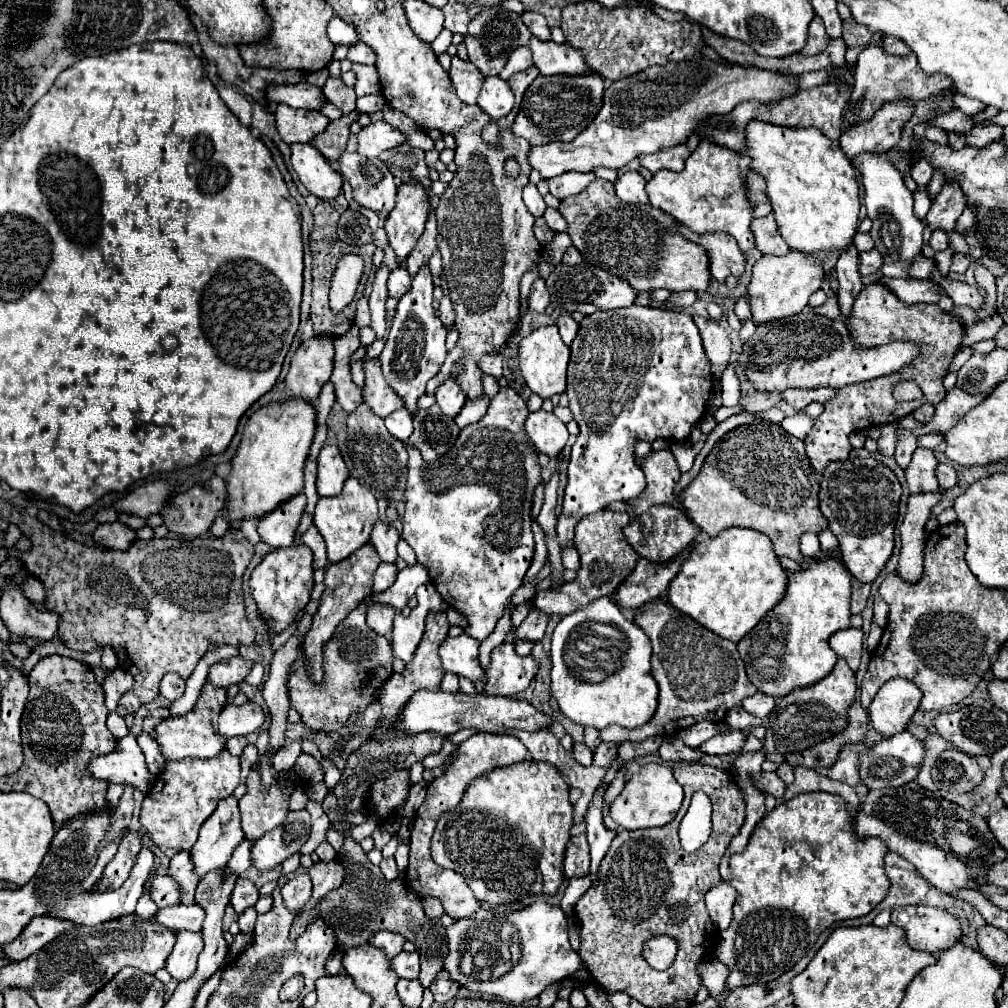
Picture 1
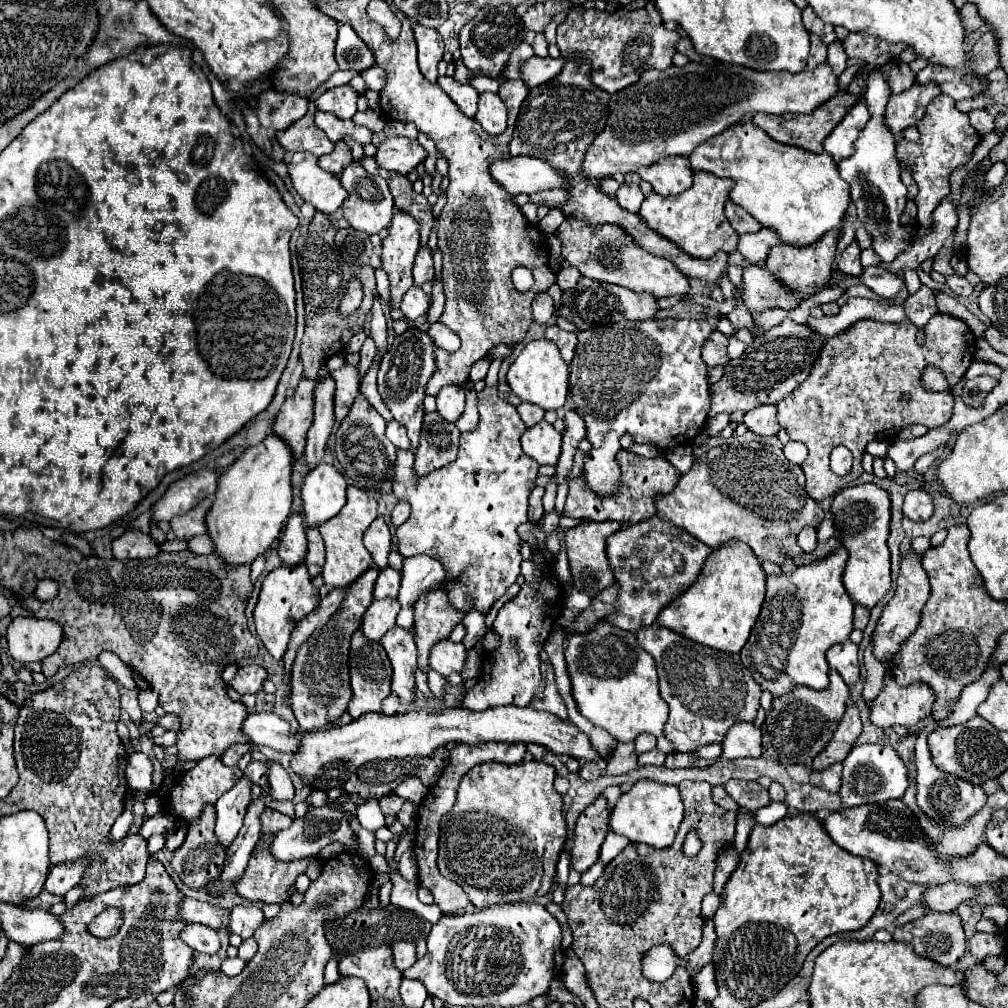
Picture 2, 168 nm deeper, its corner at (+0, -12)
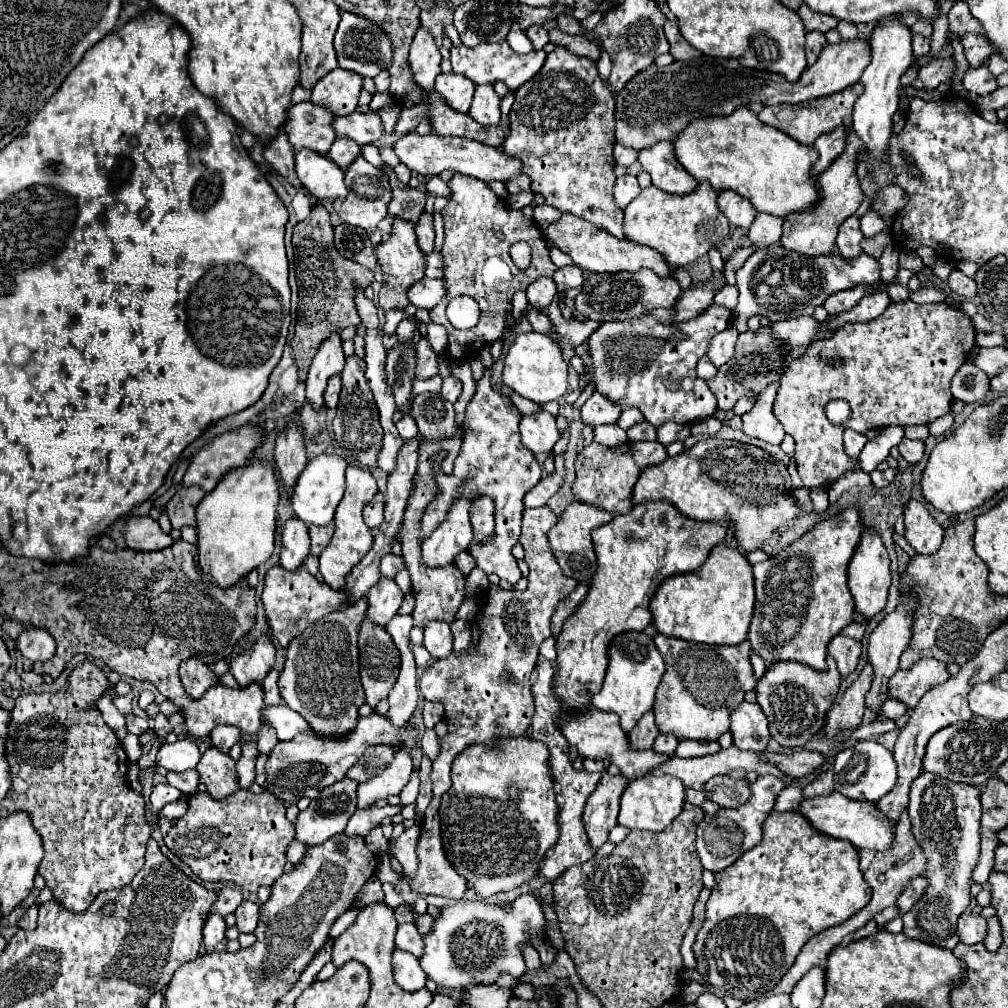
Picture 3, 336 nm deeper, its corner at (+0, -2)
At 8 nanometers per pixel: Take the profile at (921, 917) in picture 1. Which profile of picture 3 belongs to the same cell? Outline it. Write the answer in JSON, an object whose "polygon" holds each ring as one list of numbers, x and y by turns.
{"polygon":[[920,773,920,777,912,781,908,815,912,819,912,833,916,835,924,853,928,855,928,871,924,873,924,877,928,879,928,891,924,893,920,903,916,903,916,907,912,907,908,913,902,915,904,935,942,949,954,949,956,943,960,941,956,923,970,903,970,877,980,853,980,815,982,815,980,789,966,783,954,783,934,773]]}

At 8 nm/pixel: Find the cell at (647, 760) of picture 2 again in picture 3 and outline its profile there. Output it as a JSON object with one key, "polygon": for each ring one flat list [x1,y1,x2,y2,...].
{"polygon":[[658,735,654,741,654,751,656,753,664,753,664,755,672,755,674,749,678,745,678,739,672,739,672,735]]}

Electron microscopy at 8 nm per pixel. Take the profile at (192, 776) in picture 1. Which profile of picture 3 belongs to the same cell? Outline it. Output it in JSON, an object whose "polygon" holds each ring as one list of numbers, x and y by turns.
{"polygon":[[216,747,204,751,196,771,200,773,200,783,206,785,214,799,222,799,236,791,236,761,230,755,216,751]]}

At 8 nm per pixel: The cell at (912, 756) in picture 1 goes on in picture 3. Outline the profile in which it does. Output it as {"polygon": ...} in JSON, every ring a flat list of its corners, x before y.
{"polygon":[[858,741,854,747,842,749,834,759,834,789,850,799,878,801,896,785,898,771,892,753,876,741]]}

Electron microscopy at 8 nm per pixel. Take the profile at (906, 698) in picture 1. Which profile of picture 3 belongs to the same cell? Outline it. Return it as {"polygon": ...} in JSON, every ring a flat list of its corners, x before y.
{"polygon":[[920,659,912,669,898,669,888,681,888,699,902,701,908,709,914,709,918,701,932,687,938,687,948,679,946,665,936,659]]}

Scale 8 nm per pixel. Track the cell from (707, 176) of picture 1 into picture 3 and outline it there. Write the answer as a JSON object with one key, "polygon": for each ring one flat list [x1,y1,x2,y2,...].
{"polygon":[[702,181,692,193,686,195,664,193,652,185,642,189,638,199,624,209,624,233,630,241,660,251,676,269,692,263,700,255,706,255,710,247,716,247,722,239,726,239,730,233,730,223,718,209,718,193,708,181]]}

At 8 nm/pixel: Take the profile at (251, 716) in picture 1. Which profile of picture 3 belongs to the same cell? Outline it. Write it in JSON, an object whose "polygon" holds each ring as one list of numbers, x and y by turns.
{"polygon":[[268,705,262,711,262,723,276,731,280,741,294,739,300,731,308,731,308,723,296,711,286,705]]}

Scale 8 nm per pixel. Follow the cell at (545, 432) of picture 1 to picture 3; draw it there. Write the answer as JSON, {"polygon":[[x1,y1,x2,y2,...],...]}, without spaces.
{"polygon":[[538,411,536,415,526,415,520,421,520,433,522,433,522,443,534,453,550,453,554,443,560,437,560,431,556,427,554,415,546,411]]}

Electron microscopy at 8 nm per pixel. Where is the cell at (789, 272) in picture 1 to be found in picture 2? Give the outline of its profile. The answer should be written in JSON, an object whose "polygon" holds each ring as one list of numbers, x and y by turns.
{"polygon":[[842,227,834,229,832,233,826,233,824,237,820,237,820,241,816,241,816,245,808,245,808,249,796,249,794,245,780,243,770,249,768,259,766,259,766,267,776,277,780,277,788,285,788,289,792,289,794,293,812,295,816,289,824,287,832,275,832,261,836,257,836,243,842,233,844,233]]}

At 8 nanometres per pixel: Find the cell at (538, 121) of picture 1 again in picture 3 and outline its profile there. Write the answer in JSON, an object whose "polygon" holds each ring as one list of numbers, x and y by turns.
{"polygon":[[558,45,548,53,544,67,536,77,524,83,516,91,516,101,510,111,510,135,504,141,504,153,524,161,524,173,532,179,532,191,544,195,546,205,558,211,568,211,594,223,600,229,610,231,618,239,624,235,624,211,614,203,614,93,608,81,602,81,596,61,570,53,566,47]]}

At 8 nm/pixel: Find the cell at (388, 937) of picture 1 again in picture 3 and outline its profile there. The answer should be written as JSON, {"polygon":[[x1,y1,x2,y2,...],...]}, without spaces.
{"polygon":[[414,923,398,925,398,931,396,931,396,947,402,949,402,951,412,953,414,957,420,957,422,955,424,943,422,943,422,935,418,933,418,929,416,929]]}

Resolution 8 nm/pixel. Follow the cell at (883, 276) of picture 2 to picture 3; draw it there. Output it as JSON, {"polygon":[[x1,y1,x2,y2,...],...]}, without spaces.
{"polygon":[[780,245,764,247,752,253,746,263,736,271,738,305,734,309,732,325,742,333,746,331,746,321,758,313,766,313,770,321,784,321,792,315,812,315,814,307,822,305,828,295,850,289,854,285,872,285,878,281,878,259,866,253,856,259,844,259,836,253,808,259,806,255,796,255,796,251,788,251]]}

